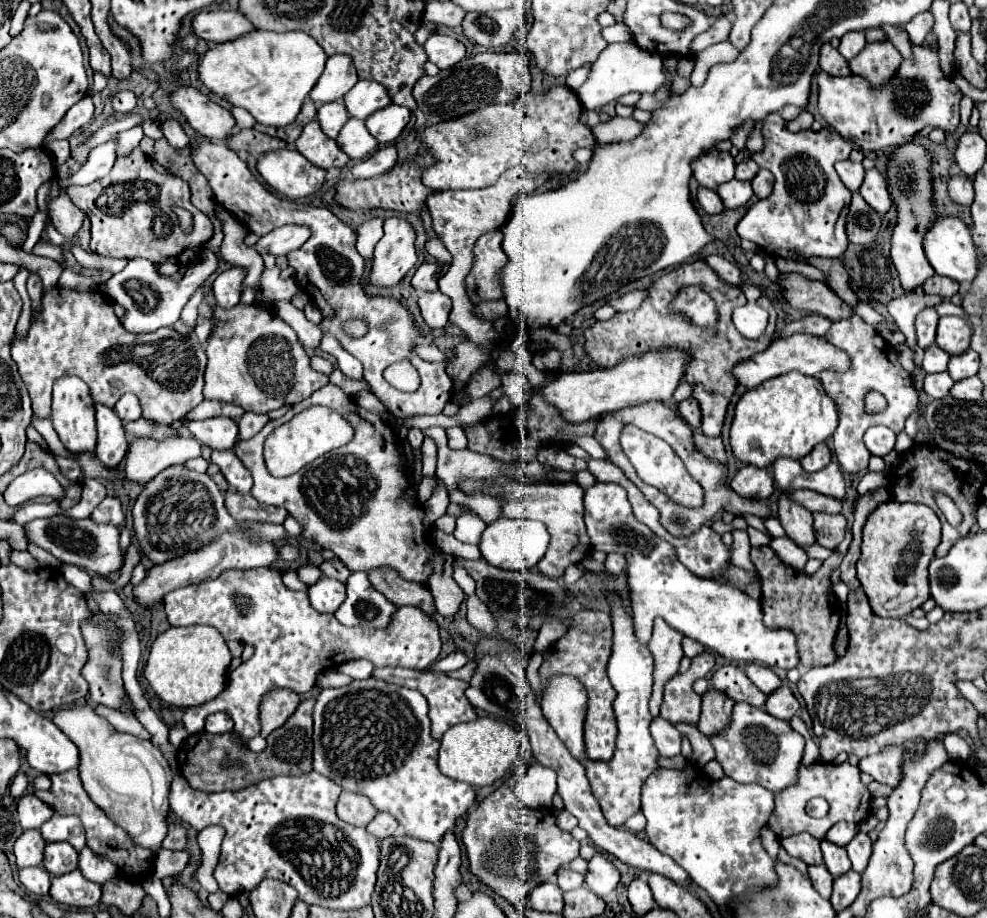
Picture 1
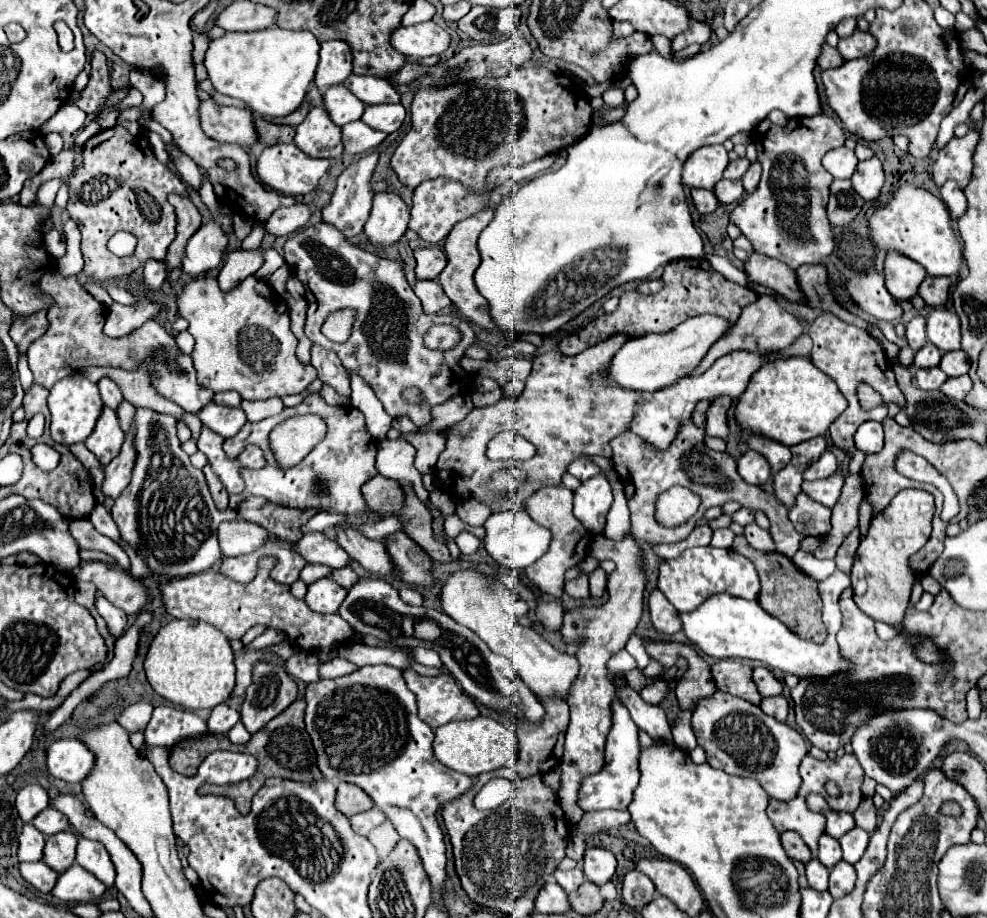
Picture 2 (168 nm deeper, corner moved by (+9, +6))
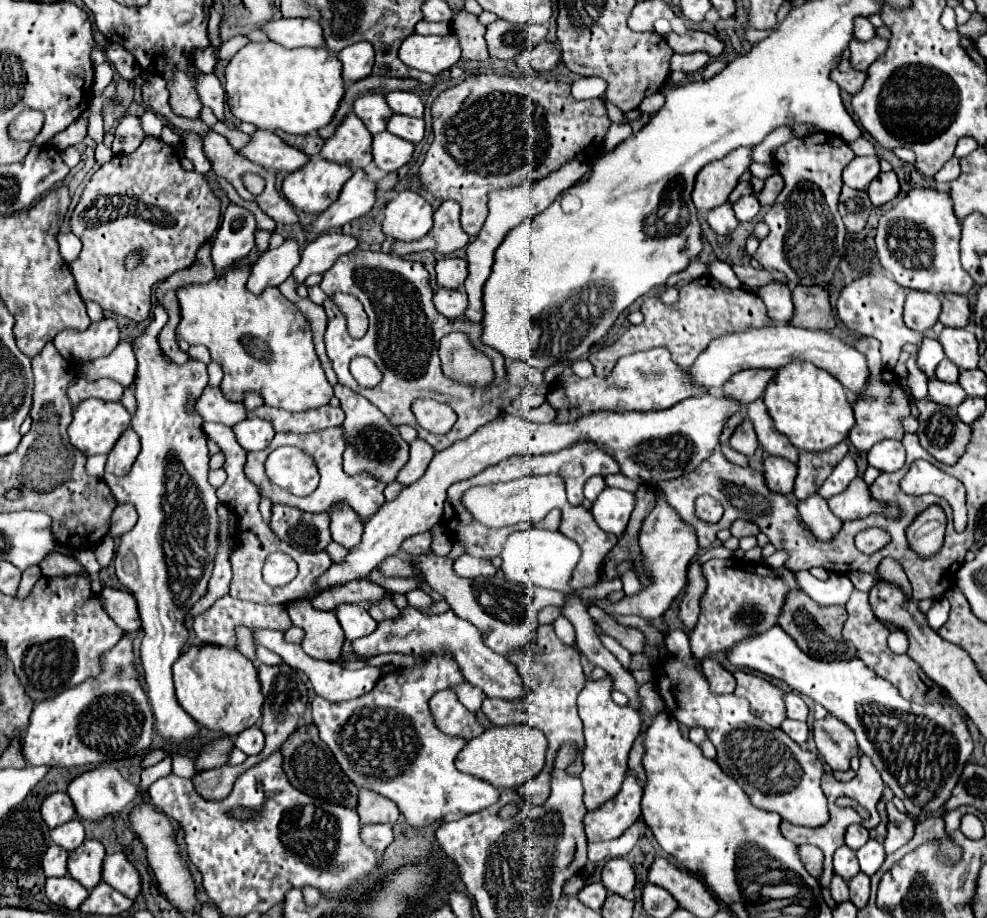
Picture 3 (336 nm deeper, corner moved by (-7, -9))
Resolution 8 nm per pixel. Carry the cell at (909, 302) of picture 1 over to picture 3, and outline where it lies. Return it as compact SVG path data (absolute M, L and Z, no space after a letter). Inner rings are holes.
M868 274L868 276L862 276L862 278L846 284L836 302L838 316L850 330L854 330L860 336L872 336L872 338L880 340L884 368L888 368L888 370L892 370L896 366L900 348L906 342L912 342L912 344L922 342L922 334L910 330L902 320L904 298L906 298L904 286L896 284L892 278L888 278L884 274Z

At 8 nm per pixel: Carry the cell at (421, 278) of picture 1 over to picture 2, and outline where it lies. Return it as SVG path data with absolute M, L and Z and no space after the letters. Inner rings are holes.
M436 247L414 249L416 257L416 277L418 279L436 279L446 267L446 255Z

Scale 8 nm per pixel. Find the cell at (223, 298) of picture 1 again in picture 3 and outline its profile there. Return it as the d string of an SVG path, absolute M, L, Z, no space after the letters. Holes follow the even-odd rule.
M286 240L276 250L266 250L250 268L246 288L252 294L262 294L266 288L280 286L300 262L300 250L294 240Z

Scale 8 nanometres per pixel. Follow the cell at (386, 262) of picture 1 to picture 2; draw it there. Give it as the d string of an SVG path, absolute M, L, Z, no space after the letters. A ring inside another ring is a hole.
M376 193L370 217L364 225L364 233L374 245L392 245L408 229L410 211L400 195Z

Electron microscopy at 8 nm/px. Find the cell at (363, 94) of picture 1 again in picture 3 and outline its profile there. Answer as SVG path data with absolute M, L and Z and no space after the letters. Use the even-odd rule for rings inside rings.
M388 92L386 102L394 114L406 114L414 118L424 116L424 104L414 92Z

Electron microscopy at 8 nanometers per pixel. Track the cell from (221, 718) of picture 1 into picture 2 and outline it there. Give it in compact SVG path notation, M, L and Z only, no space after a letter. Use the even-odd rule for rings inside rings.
M190 619L170 621L154 637L144 667L146 667L146 677L154 687L154 691L166 697L170 703L192 711L212 709L208 717L210 733L224 735L240 721L240 711L224 705L224 701L228 701L236 685L234 653L228 639L220 635L218 629L214 629L212 625L204 621L190 621Z

